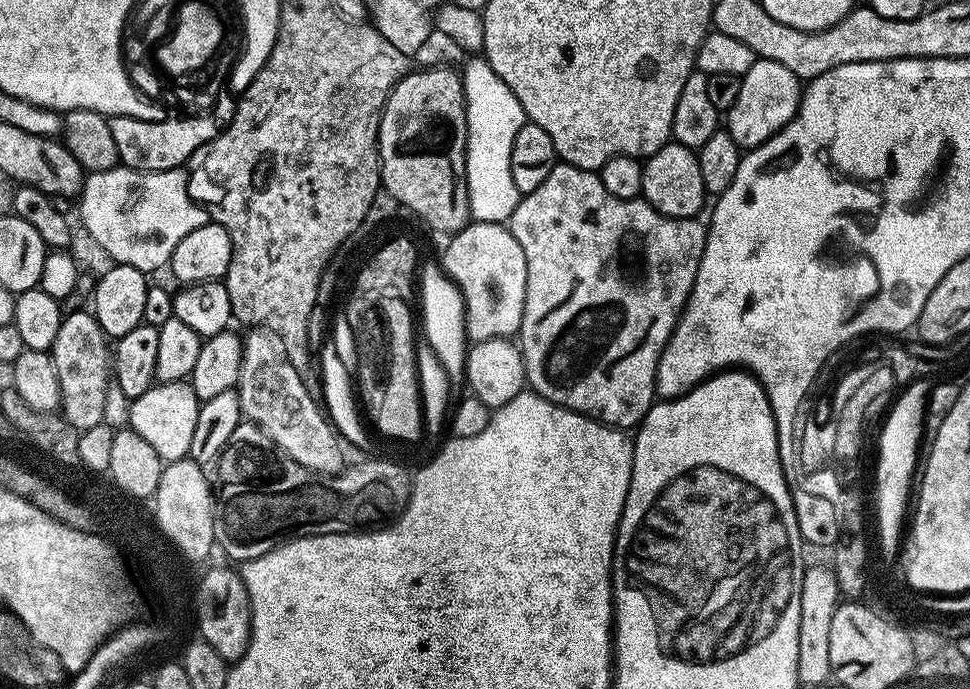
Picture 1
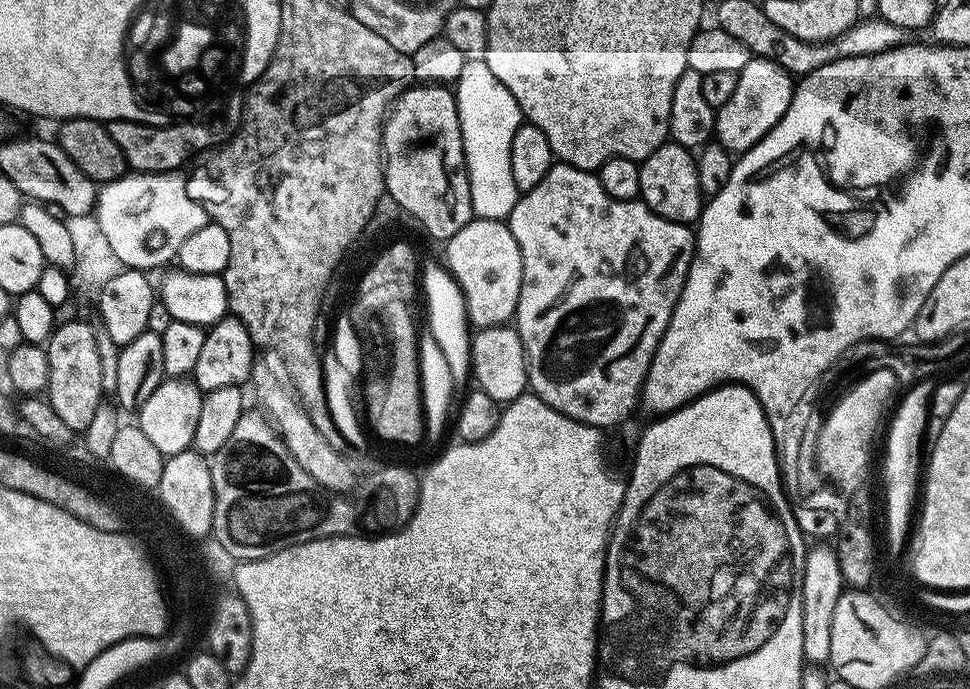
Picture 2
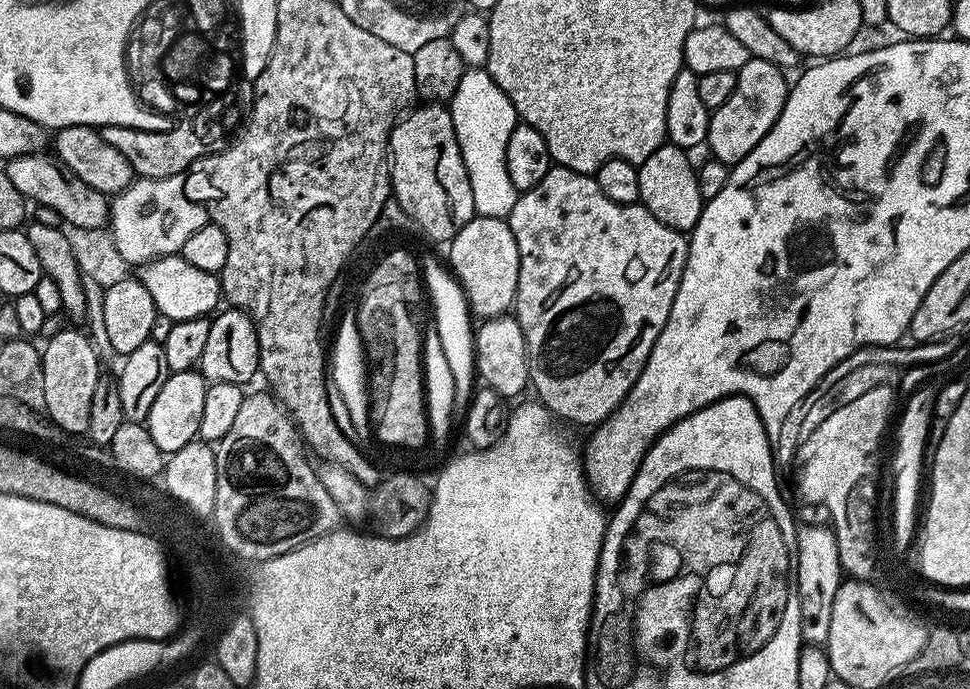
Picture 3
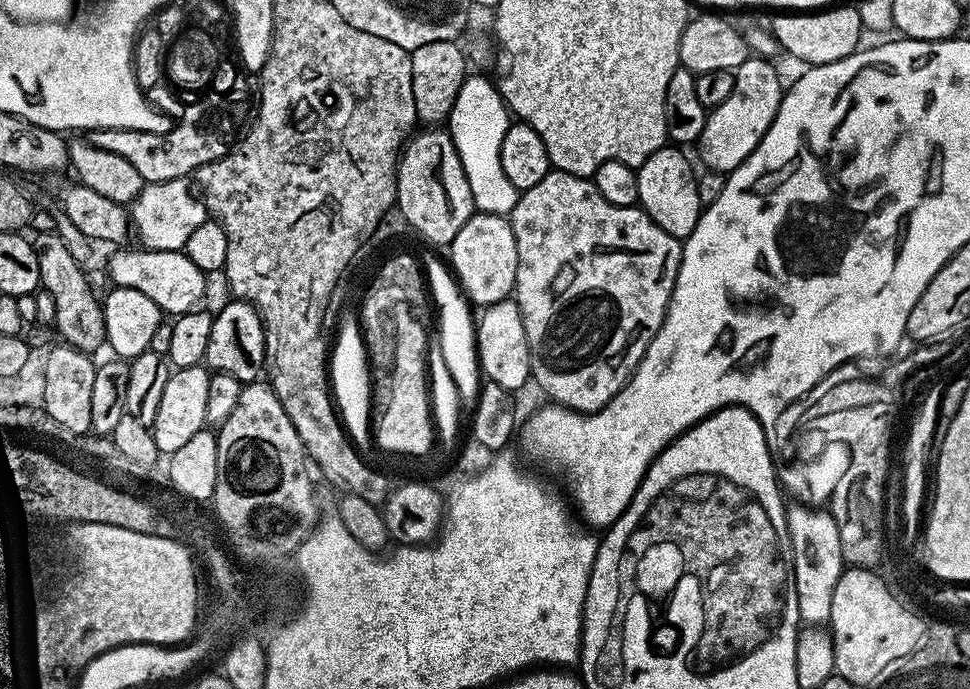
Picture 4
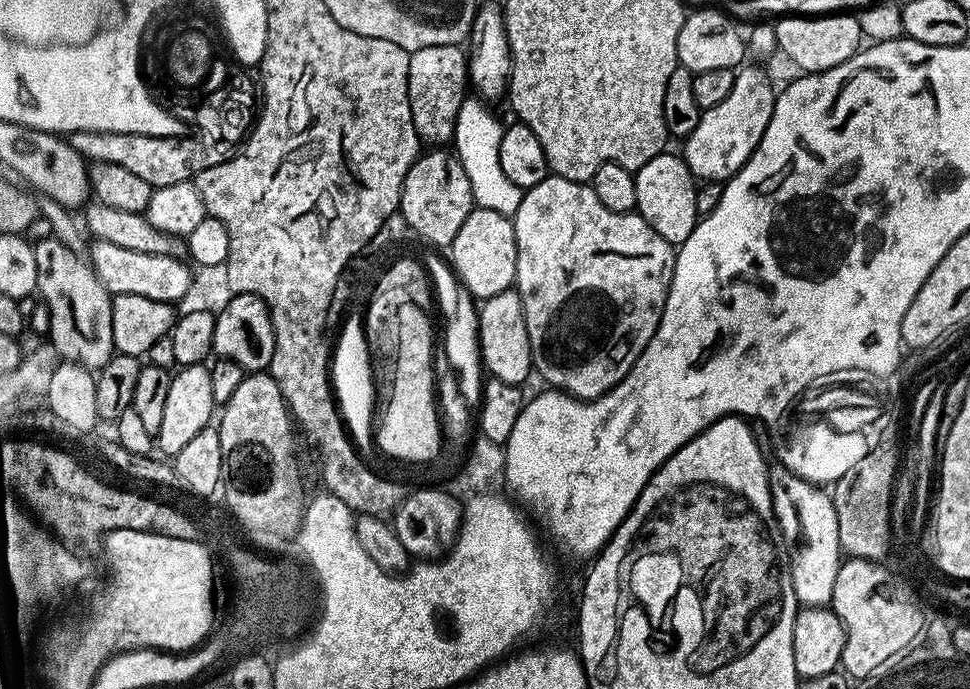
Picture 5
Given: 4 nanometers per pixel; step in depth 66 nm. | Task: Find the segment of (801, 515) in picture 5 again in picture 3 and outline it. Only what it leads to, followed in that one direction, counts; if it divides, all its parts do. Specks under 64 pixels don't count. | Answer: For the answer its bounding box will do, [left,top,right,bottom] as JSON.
[796,527,842,643]

